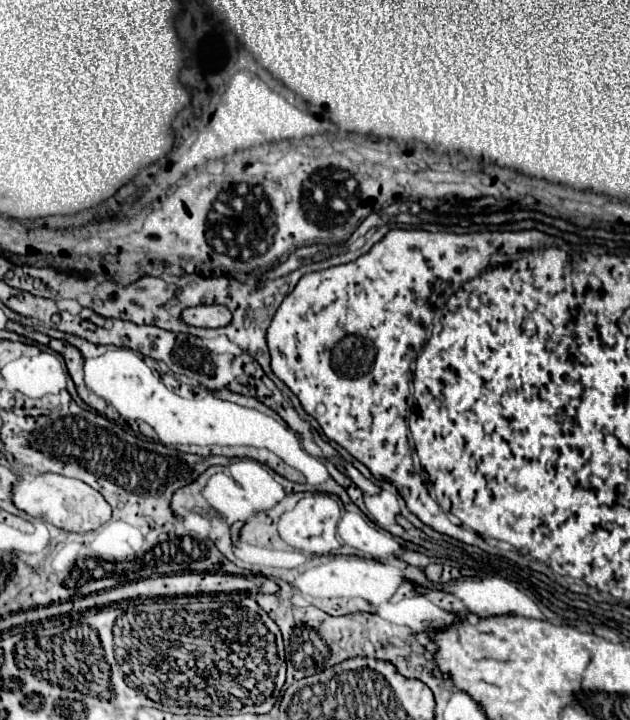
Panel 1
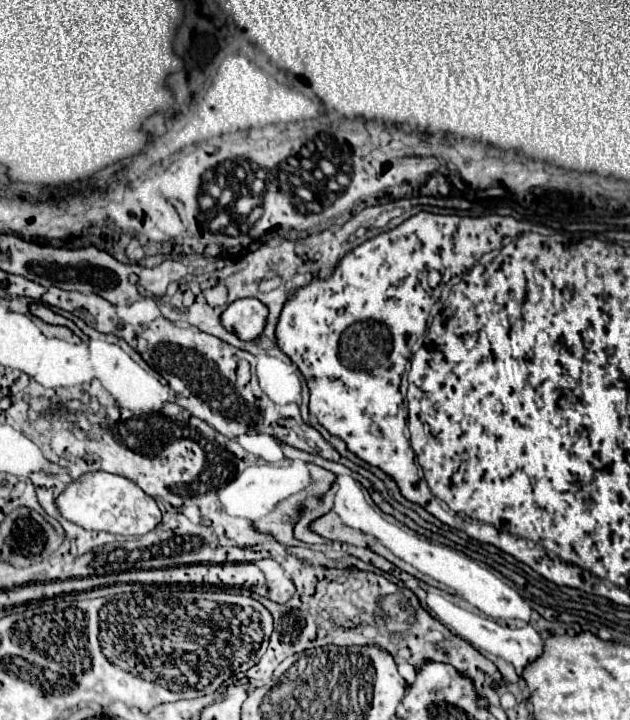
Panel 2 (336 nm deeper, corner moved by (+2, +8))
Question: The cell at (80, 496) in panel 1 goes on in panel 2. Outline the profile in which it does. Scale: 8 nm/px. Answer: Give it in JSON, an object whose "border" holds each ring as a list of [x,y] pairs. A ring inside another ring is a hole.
{"border":[[[109,472],[83,474],[57,498],[57,506],[73,524],[79,524],[87,530],[105,530],[123,536],[147,534],[161,522],[161,510],[149,494],[145,494],[133,480]]]}

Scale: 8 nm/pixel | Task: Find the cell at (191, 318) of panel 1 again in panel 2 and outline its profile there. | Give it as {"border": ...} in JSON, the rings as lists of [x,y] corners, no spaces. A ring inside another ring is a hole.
{"border":[[[243,298],[229,304],[221,320],[223,320],[223,326],[229,332],[233,332],[237,338],[251,342],[261,336],[267,322],[267,314],[269,310],[263,302],[259,302],[257,298]]]}

